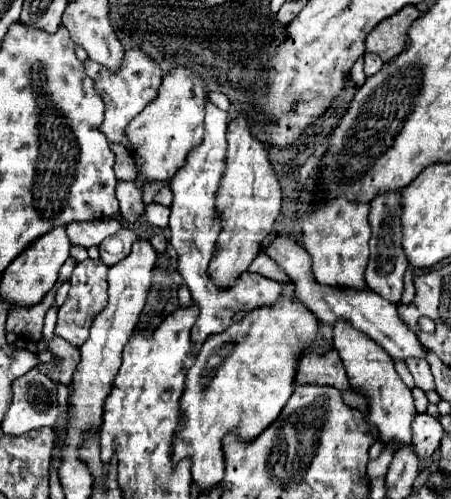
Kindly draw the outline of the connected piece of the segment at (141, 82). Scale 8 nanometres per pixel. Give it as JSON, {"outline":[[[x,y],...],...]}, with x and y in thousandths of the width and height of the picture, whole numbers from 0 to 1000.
{"outline":[[[295,94],[295,98],[277,102],[273,134],[264,134],[264,142],[237,142],[237,134],[220,134],[220,126],[211,126],[202,118],[193,118],[184,130],[188,130],[188,146],[211,166],[215,190],[233,206],[233,238],[228,238],[224,263],[242,267],[242,283],[290,295],[290,287],[277,271],[277,255],[344,194],[344,186],[357,170],[357,134],[353,134],[353,126],[339,114],[326,114],[308,94]]]}

